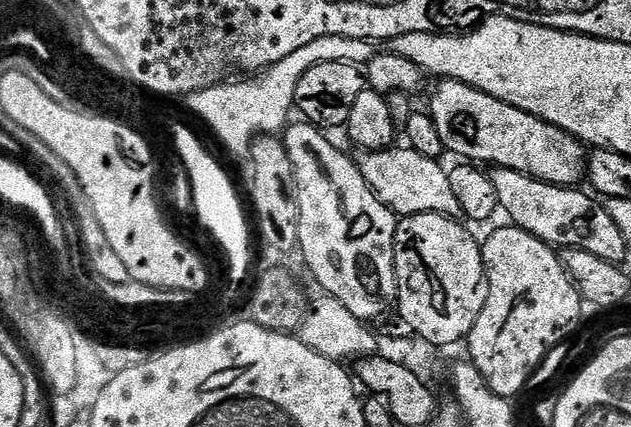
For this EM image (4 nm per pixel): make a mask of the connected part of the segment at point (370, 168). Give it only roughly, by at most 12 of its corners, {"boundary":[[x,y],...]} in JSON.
{"boundary":[[409,148],[357,155],[395,215],[462,209],[436,158]]}

